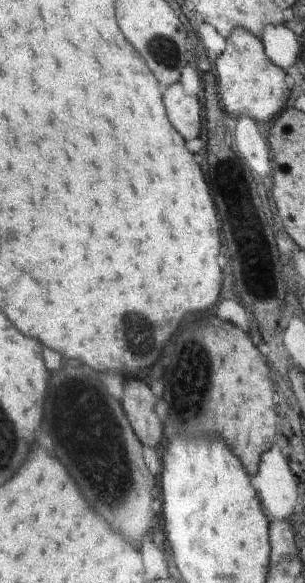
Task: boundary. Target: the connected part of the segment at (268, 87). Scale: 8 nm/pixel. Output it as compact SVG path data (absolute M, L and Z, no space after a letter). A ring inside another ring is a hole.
M237 27L226 38L225 50L216 58L217 87L221 107L225 114L249 115L257 122L269 122L281 110L289 98L285 84L285 71L267 58L262 42L249 29Z

